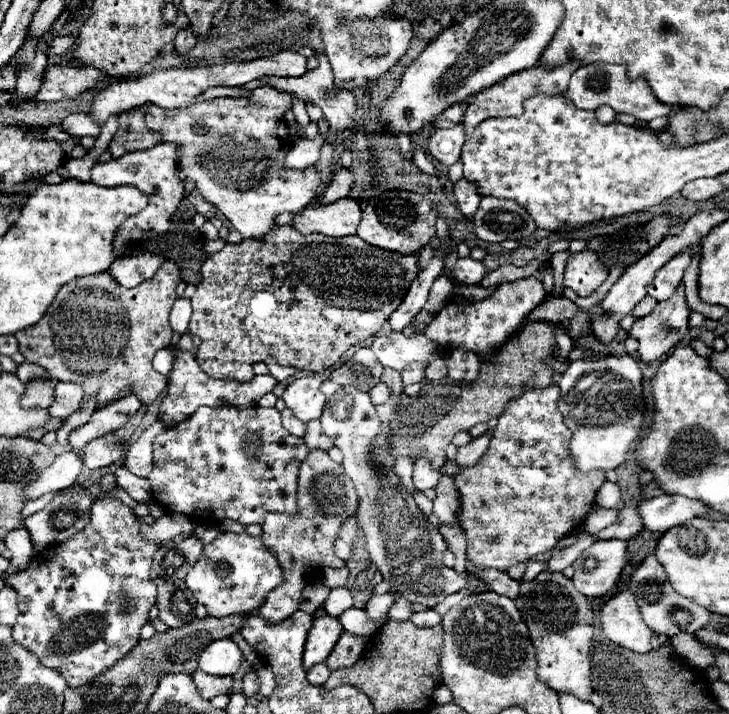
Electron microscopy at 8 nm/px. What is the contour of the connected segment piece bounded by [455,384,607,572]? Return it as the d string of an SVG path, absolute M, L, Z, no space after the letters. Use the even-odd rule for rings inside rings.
M557 384L535 388L525 392L521 398L513 398L497 418L489 450L475 466L461 468L455 476L461 500L459 524L467 534L467 558L473 564L505 572L509 566L549 552L563 536L571 534L571 530L579 530L583 518L593 510L595 494L607 478L605 472L579 472L573 466L569 452L571 430L565 426L563 416L557 410L557 400Z

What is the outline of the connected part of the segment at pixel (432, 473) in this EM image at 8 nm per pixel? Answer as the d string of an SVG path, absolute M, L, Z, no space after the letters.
M417 458L415 460L415 470L413 470L413 484L417 490L427 490L427 488L435 488L437 482L441 478L441 472L431 468L429 460Z

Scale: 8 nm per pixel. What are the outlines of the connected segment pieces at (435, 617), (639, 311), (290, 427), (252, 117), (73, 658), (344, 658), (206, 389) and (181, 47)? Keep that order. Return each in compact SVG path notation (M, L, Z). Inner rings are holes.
M427 610L427 612L417 612L411 616L415 620L415 624L419 626L435 626L435 624L441 624L443 622L443 616L437 614L435 610Z
M645 296L635 308L633 308L633 316L635 318L643 318L643 316L647 316L651 310L655 310L655 306L657 306L657 302L651 298L651 296Z
M285 408L285 410L281 412L281 416L283 416L283 426L285 426L285 430L287 430L289 434L293 434L293 436L303 436L303 434L305 434L305 424L303 424L301 420L297 420L291 410Z
M257 88L247 100L245 98L213 98L179 110L163 110L159 106L149 106L145 112L145 122L151 130L161 132L165 142L175 142L181 146L179 174L195 184L205 200L215 204L223 216L241 232L245 240L261 240L271 228L277 226L275 218L283 212L293 212L291 208L307 208L315 196L323 194L319 176L315 168L305 170L285 170L283 158L291 146L291 138L283 120L285 110L291 108L291 96L275 92L275 88Z
M105 474L99 482L103 498L97 498L91 508L91 520L85 530L77 532L63 544L47 548L33 556L29 568L7 578L7 584L19 592L19 616L13 626L13 640L35 652L47 668L59 670L71 688L83 686L103 670L115 666L137 642L139 630L149 620L149 610L155 604L157 588L149 578L153 556L159 544L151 544L139 536L141 518L113 496L117 488L115 474Z
M343 632L341 638L337 640L333 652L327 658L327 664L331 670L343 668L343 666L351 666L357 662L357 658L361 656L365 648L365 638L363 636L355 636L351 632Z
M177 350L175 354L177 354L177 362L173 366L173 372L167 376L167 380L169 380L167 396L163 398L163 402L159 406L163 422L183 422L199 406L223 406L223 404L231 404L231 406L237 406L237 408L249 408L249 406L255 406L261 396L265 396L267 392L271 392L277 386L277 378L273 374L255 376L249 382L215 380L215 378L209 378L205 372L201 372L199 362L195 360L195 356L191 352L179 352Z
M185 28L185 30L181 30L181 32L175 36L175 40L173 40L175 52L179 52L179 54L185 54L185 52L189 52L191 48L195 48L195 44L197 44L197 40L195 40L195 36L193 36L191 28Z

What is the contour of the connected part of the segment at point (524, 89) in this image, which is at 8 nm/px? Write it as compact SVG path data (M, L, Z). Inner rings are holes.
M565 64L565 66L559 66L559 68L543 68L543 66L537 66L537 68L529 68L529 70L521 70L521 72L515 72L507 78L503 78L501 82L493 84L491 88L485 88L483 92L475 94L469 104L467 104L467 110L465 110L465 116L463 116L463 124L465 124L465 136L473 132L473 128L491 118L491 116L521 116L523 112L523 100L535 96L535 94L547 94L547 96L553 96L553 94L563 94L567 84L569 84L569 76L573 74L573 70L577 70L579 64Z

